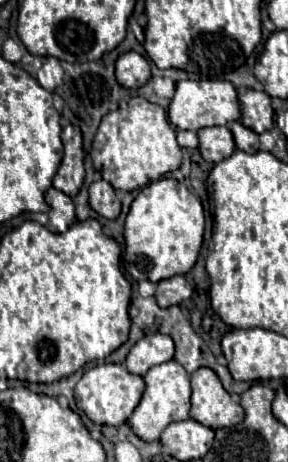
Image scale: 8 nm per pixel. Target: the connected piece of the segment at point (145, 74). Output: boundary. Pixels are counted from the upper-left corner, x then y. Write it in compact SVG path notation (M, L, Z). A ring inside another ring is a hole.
M125 52L115 62L115 76L123 88L135 90L149 82L149 62L137 52Z

